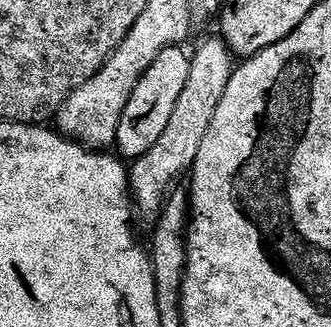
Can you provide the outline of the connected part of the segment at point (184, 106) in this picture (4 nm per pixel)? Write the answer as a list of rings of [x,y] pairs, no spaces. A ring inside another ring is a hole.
[[[222,39],[205,42],[196,53],[190,54],[190,58],[185,91],[181,91],[181,99],[177,99],[177,107],[173,107],[173,116],[169,118],[165,132],[148,153],[134,158],[129,169],[129,193],[133,198],[133,209],[138,220],[140,217],[147,227],[159,222],[163,205],[173,189],[171,184],[194,165],[197,151],[201,151],[201,139],[205,139],[205,131],[209,131],[209,123],[213,123],[221,95],[225,95],[225,87],[237,68],[231,50]]]

